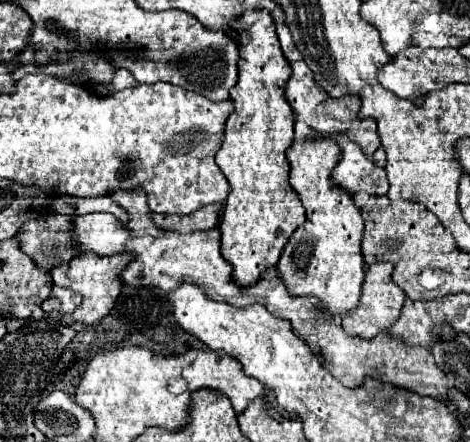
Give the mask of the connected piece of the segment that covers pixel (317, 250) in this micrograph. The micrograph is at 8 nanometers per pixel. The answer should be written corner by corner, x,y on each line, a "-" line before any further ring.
319,137
299,139
293,141
285,153
291,163
291,187
297,191
307,211
307,219
287,241
277,269
291,295
315,295
323,301
321,307
325,311
339,317
359,305
365,277
361,255
363,217
359,207
355,207
353,197
331,181
331,171
335,169
335,163
339,163
337,143

